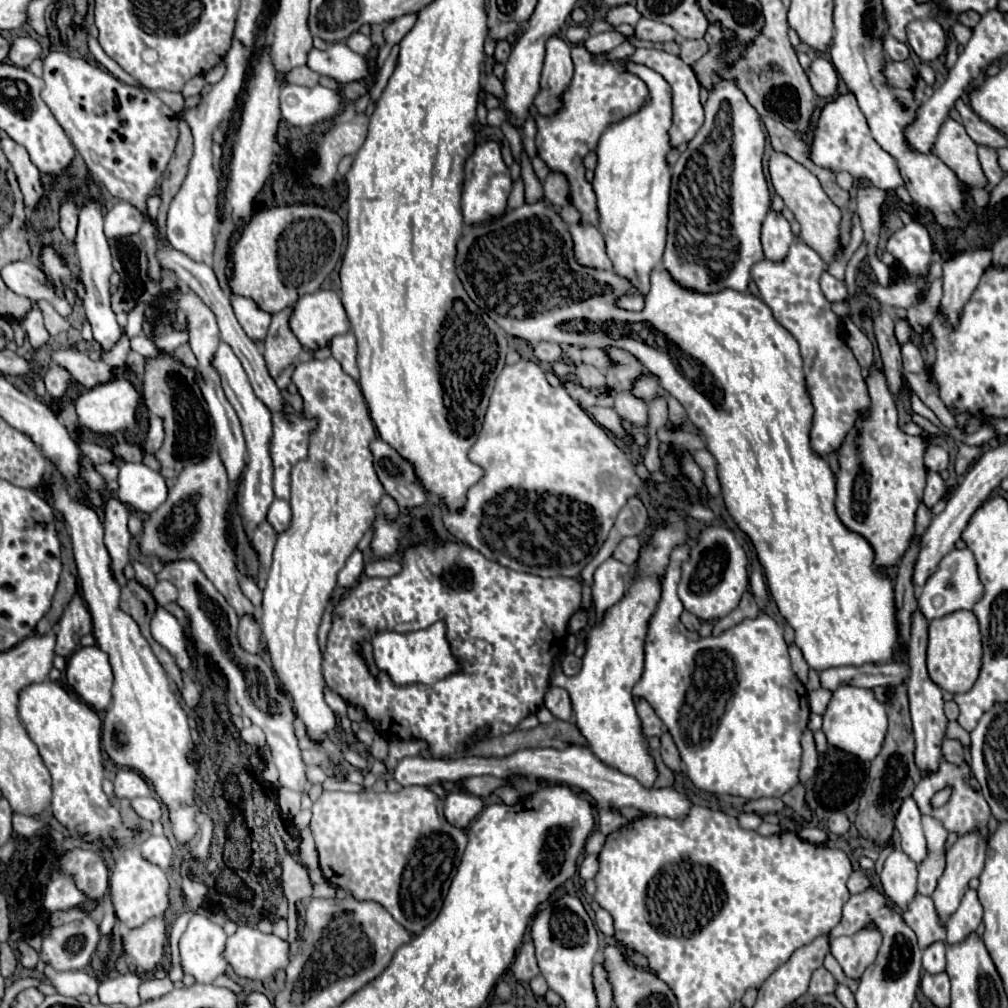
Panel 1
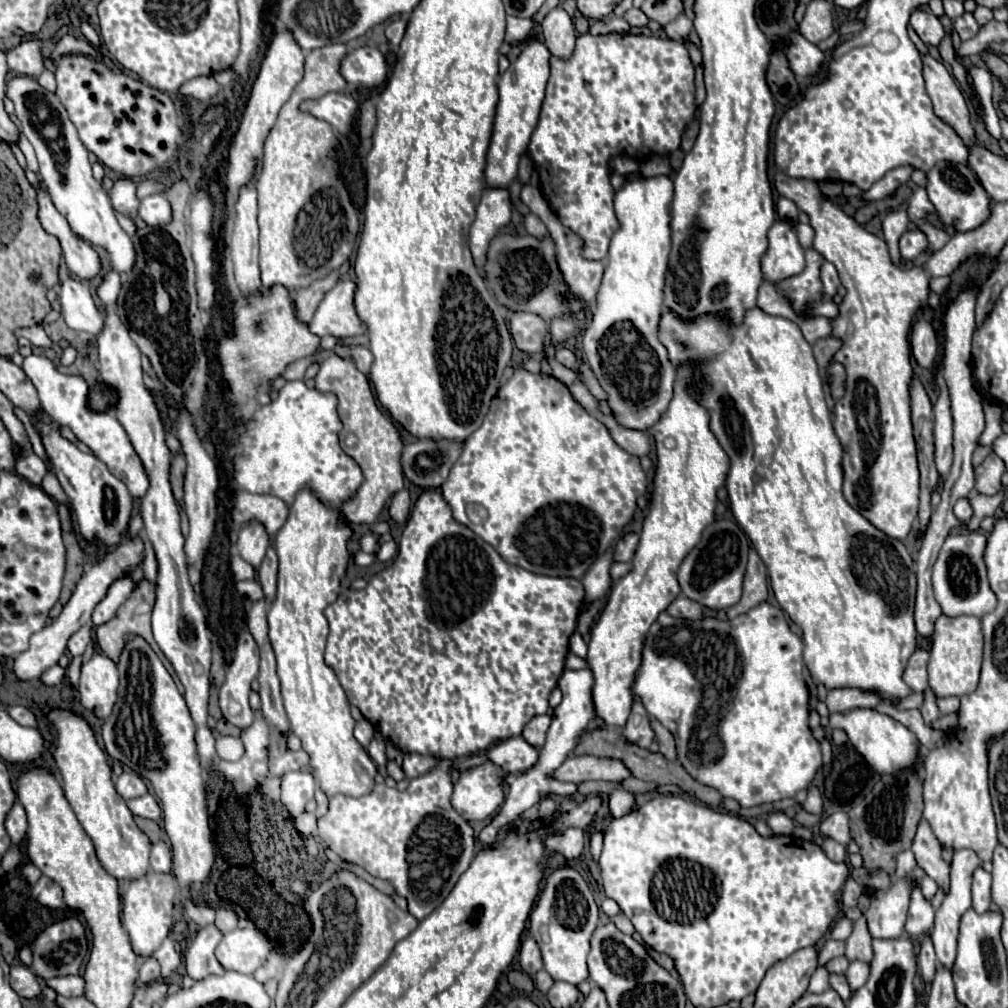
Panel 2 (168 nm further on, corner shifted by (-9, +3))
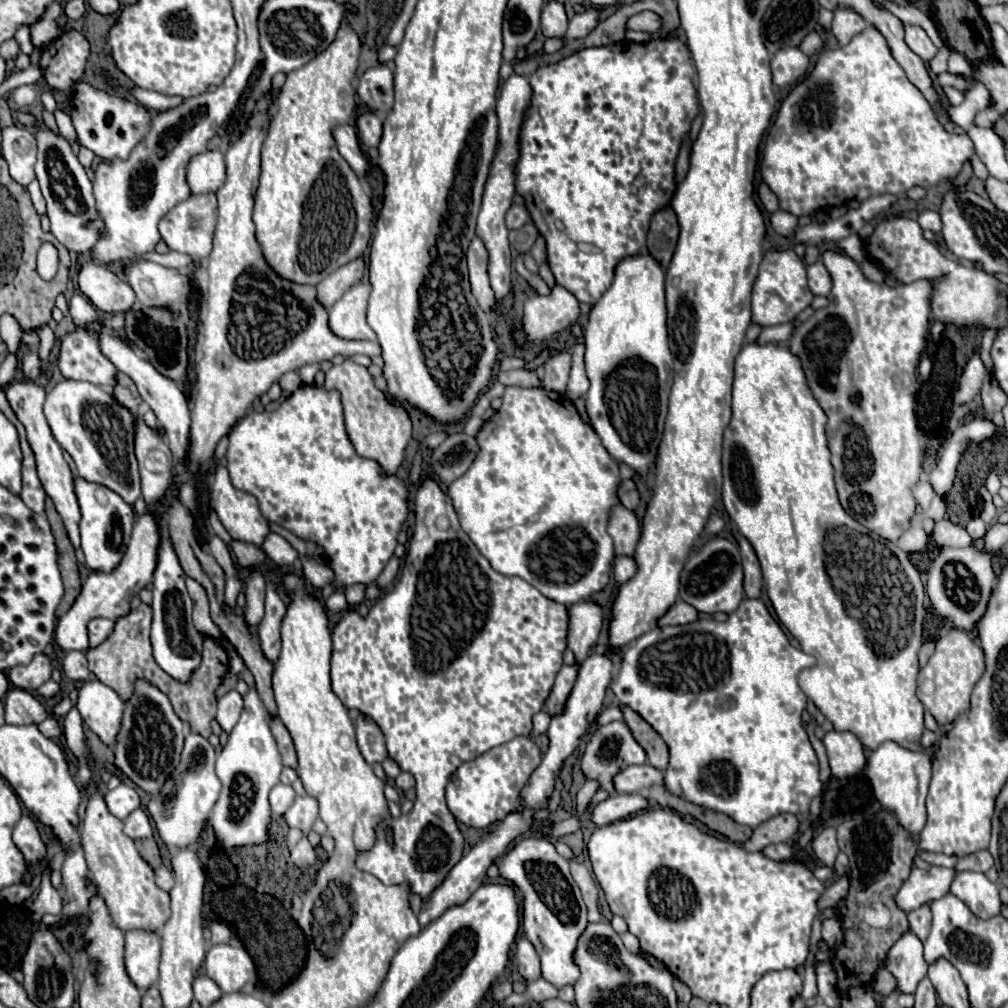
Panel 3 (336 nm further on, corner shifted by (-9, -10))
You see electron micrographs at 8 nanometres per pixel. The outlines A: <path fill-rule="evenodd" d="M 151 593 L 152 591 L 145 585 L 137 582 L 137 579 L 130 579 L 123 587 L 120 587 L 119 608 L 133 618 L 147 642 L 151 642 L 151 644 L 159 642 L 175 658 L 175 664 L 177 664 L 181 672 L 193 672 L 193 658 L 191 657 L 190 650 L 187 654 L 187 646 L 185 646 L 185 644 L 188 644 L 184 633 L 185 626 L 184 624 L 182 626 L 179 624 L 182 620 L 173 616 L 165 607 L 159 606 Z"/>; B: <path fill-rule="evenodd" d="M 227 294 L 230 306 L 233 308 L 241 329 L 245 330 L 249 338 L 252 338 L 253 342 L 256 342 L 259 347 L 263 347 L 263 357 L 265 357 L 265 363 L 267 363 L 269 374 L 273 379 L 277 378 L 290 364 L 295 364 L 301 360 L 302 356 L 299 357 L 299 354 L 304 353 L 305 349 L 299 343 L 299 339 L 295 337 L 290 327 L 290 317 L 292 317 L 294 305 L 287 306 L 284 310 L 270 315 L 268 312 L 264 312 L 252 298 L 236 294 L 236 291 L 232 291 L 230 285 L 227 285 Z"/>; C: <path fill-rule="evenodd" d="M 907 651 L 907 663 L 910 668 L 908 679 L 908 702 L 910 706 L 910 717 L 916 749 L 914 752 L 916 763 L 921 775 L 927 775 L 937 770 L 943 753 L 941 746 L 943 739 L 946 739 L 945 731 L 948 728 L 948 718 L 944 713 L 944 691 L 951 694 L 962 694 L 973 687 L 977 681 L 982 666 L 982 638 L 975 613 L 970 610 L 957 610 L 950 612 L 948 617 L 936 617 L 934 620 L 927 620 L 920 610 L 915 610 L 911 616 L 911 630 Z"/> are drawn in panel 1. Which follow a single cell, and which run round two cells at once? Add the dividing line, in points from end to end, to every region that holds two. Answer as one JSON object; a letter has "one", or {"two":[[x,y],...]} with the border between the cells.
{"A":{"two":[[158,605],[149,618],[150,635],[157,642]]},"B":{"two":[[271,315],[265,331],[263,346]]},"C":{"two":[[930,621],[927,628],[925,665],[928,677],[943,691]]}}

